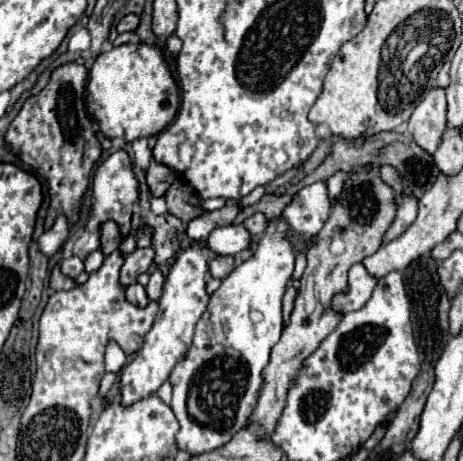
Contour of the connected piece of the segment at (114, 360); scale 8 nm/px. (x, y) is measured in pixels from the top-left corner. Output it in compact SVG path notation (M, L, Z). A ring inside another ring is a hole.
M109 343L107 351L105 351L105 371L107 373L119 373L125 363L127 363L125 353L117 347L117 343Z

